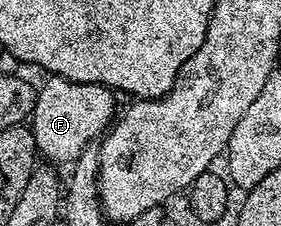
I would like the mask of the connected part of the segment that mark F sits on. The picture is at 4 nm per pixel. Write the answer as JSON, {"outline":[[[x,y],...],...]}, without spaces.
{"outline":[[[53,75],[45,78],[42,89],[37,90],[34,98],[32,128],[34,143],[39,154],[47,153],[58,161],[73,163],[77,161],[83,149],[95,142],[107,132],[108,126],[115,120],[115,90],[107,85],[79,83]]]}

